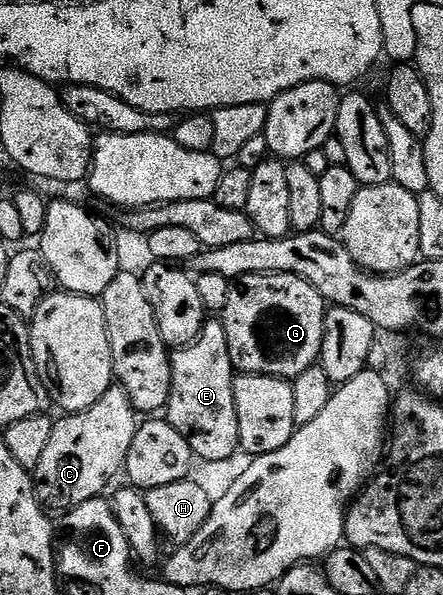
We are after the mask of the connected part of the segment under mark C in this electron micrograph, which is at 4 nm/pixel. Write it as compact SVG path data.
M111 386L104 394L104 398L100 398L100 402L96 402L96 406L83 412L63 415L61 418L55 419L52 439L48 442L43 457L40 458L40 466L33 469L32 475L36 485L38 503L51 513L65 514L84 502L99 499L105 493L102 491L109 486L110 479L121 468L127 467L128 449L132 446L132 438L136 438L140 416L134 411L125 390L120 386Z

